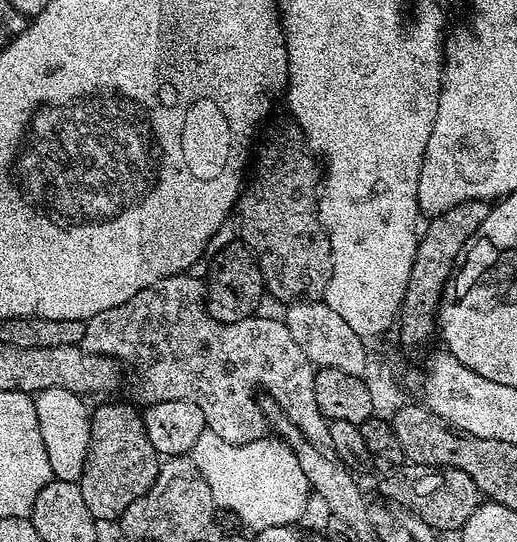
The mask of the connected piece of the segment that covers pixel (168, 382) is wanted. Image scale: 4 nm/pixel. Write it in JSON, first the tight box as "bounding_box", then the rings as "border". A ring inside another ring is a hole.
{"bounding_box":[81,272,324,445],"border":[[[189,272],[177,273],[171,277],[165,277],[144,287],[142,291],[136,295],[132,295],[126,303],[120,303],[118,307],[108,307],[108,311],[100,311],[100,315],[92,315],[88,318],[86,323],[86,330],[84,331],[84,339],[81,343],[81,348],[86,349],[90,353],[95,353],[101,357],[110,357],[114,361],[125,364],[128,368],[134,369],[134,381],[142,388],[142,397],[146,400],[145,404],[151,406],[157,401],[187,401],[188,403],[196,403],[196,407],[200,407],[200,411],[204,411],[204,419],[206,420],[206,428],[211,433],[220,435],[220,439],[224,439],[233,445],[243,445],[249,441],[254,441],[257,437],[263,436],[268,429],[268,420],[263,413],[257,395],[258,389],[263,389],[263,394],[269,395],[273,398],[278,408],[286,414],[291,420],[295,422],[310,439],[317,438],[323,432],[324,418],[322,412],[316,407],[316,395],[314,394],[314,375],[316,366],[307,359],[304,351],[300,351],[300,347],[296,347],[296,339],[292,339],[292,335],[288,331],[285,320],[274,317],[262,317],[263,315],[255,315],[252,317],[245,317],[236,323],[224,323],[218,321],[206,309],[206,281],[203,278],[190,277]]]}

